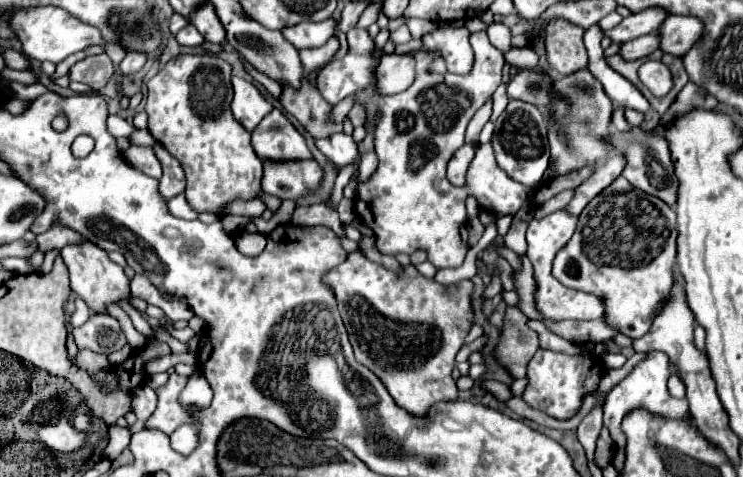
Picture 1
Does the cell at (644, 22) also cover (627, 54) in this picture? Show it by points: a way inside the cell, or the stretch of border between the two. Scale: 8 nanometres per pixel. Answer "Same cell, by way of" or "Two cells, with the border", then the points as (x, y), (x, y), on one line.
Two cells, with the border (622, 44), (625, 44), (627, 41), (632, 41), (633, 39), (637, 39), (637, 37), (649, 36), (649, 33), (656, 32)

